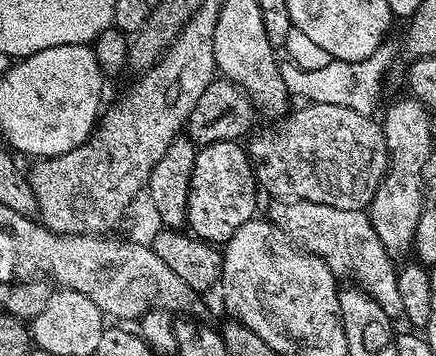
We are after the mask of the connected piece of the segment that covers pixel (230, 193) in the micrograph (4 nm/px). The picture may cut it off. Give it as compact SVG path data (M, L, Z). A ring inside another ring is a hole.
M219 141L203 146L194 159L192 172L192 193L188 197L187 228L202 241L209 243L227 243L242 227L242 223L253 220L256 213L256 172L252 170L252 161L248 157L247 148L240 141Z

